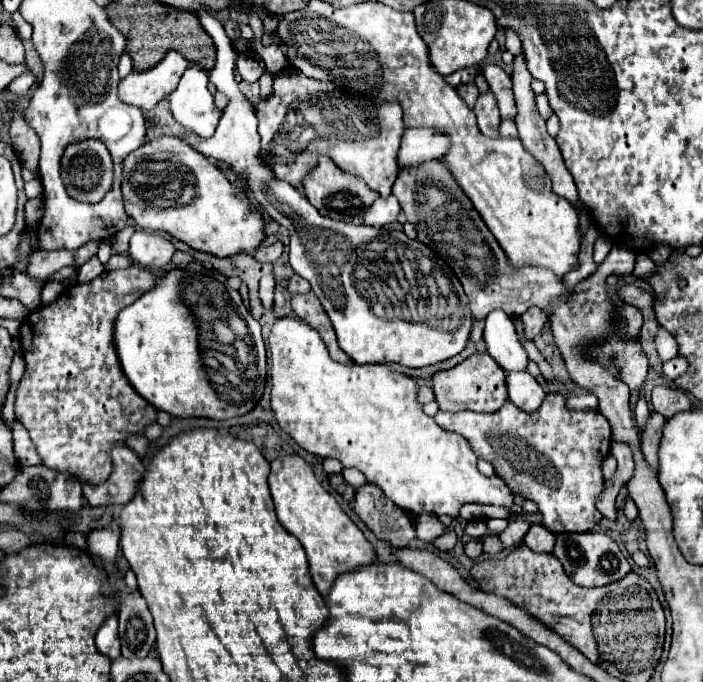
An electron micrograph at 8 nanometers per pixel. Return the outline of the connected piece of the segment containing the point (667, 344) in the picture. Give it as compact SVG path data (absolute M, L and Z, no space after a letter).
M659 327L655 333L655 349L661 355L661 361L669 361L669 359L677 357L677 353L679 353L679 347L677 347L673 335L669 331L665 331L663 327Z

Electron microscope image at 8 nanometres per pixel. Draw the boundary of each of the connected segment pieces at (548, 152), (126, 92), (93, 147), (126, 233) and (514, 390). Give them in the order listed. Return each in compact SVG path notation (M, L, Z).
M517 55L515 61L515 71L513 71L513 91L515 91L515 101L517 101L517 129L519 129L519 139L523 141L525 149L531 151L531 155L545 167L545 171L551 175L551 181L553 181L553 191L559 195L559 197L565 197L569 203L577 205L579 197L577 197L577 187L573 183L573 177L569 175L563 159L561 159L561 151L555 143L555 139L547 133L545 129L545 121L541 119L541 115L537 113L537 107L535 107L535 93L531 91L531 73L527 71L527 65L525 65L525 57L523 55Z
M169 51L157 67L143 73L133 71L119 81L121 101L131 103L141 111L153 109L161 99L177 89L177 83L189 65L191 63L183 55Z
M95 139L71 143L63 153L61 179L67 187L67 193L73 199L87 201L87 203L99 203L105 197L105 193L111 189L111 181L113 181L113 161L111 161L109 151L103 147L101 141L95 141Z
M129 225L129 227L125 227L123 231L119 231L113 239L111 239L111 249L115 251L115 253L127 253L127 249L129 249L129 239L131 239L131 235L135 233L135 229Z
M529 371L507 373L507 389L509 389L509 401L525 413L537 411L537 407L541 407L545 399L543 387L535 381L535 377Z

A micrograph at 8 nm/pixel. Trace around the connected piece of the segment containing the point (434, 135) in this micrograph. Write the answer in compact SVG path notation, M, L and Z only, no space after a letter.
M435 127L407 129L401 139L399 167L417 167L423 161L435 159L449 151L449 137Z

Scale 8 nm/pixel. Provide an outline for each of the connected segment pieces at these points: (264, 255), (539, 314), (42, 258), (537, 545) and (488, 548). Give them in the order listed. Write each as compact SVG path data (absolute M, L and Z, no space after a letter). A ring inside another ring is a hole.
M275 243L275 245L271 245L271 247L267 247L265 251L255 251L253 253L253 257L257 259L257 261L269 261L269 263L273 263L275 259L279 259L279 255L283 253L283 245L281 243Z
M531 307L531 309L527 309L527 313L521 315L521 319L523 319L523 325L525 325L525 339L533 341L533 337L543 329L543 325L547 323L549 317L547 317L545 311Z
M35 251L31 255L27 275L39 281L47 281L63 267L73 267L73 251Z
M533 525L527 531L523 541L525 541L525 545L529 545L537 553L551 553L553 551L553 543L555 543L555 533L551 533L549 529L545 529L541 525Z
M491 533L491 535L487 535L485 539L483 539L483 551L487 553L487 555L497 555L497 553L501 553L505 547L503 547L503 543L499 541L499 537L495 535L495 533Z

